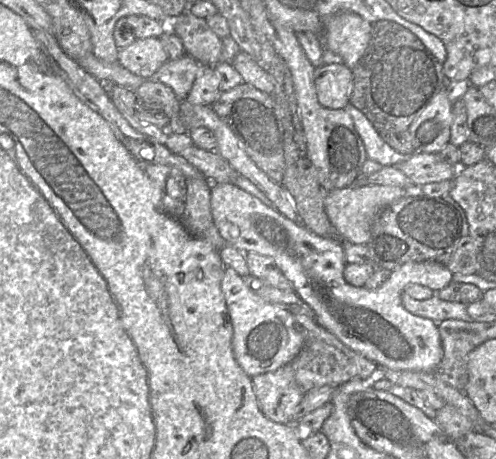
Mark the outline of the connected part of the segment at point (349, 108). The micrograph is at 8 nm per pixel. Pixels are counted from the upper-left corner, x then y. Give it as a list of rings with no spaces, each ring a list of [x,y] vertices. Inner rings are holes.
[[[348,103],[344,109],[351,116],[369,159],[380,163],[384,167],[396,166],[411,158],[410,154],[400,153],[388,145],[379,136],[366,116],[352,104]]]

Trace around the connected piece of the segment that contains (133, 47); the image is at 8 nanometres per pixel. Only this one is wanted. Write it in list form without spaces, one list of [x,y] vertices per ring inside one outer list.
[[[160,37],[137,38],[118,51],[118,62],[145,79],[154,78],[159,68],[169,60]]]

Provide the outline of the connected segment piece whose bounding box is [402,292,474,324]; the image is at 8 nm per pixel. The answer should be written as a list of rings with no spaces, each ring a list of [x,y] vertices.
[[[404,292],[402,304],[411,314],[431,319],[437,324],[449,319],[474,321],[467,312],[467,304],[442,300],[438,294],[429,299],[415,300]]]

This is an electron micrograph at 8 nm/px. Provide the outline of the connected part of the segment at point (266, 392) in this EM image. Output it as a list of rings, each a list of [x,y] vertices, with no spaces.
[[[290,364],[251,377],[261,412],[271,421],[294,424],[294,414],[304,392],[295,381]]]

